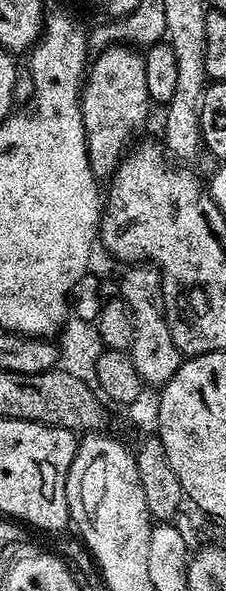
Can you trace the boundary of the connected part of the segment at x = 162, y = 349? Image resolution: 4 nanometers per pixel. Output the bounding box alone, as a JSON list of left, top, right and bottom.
[118,264,181,388]

